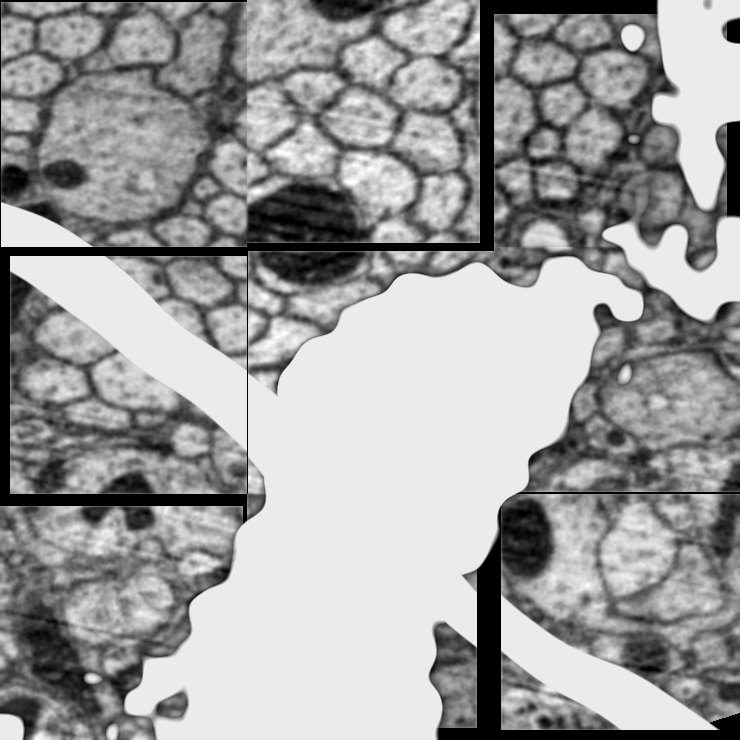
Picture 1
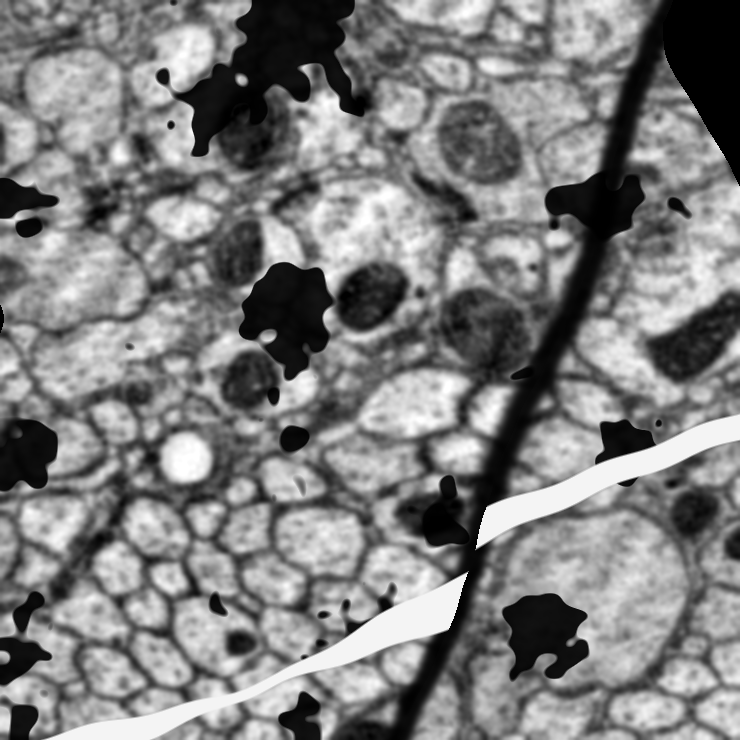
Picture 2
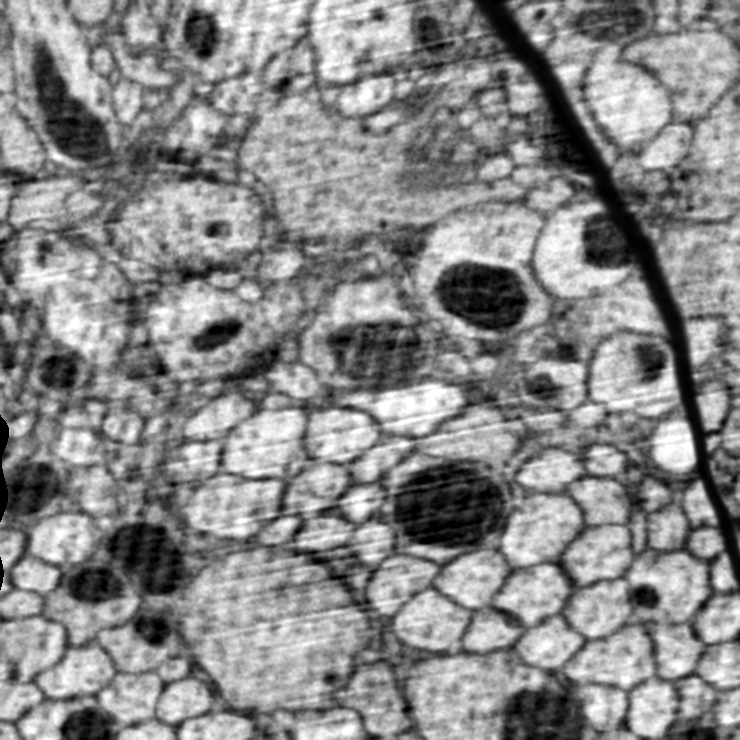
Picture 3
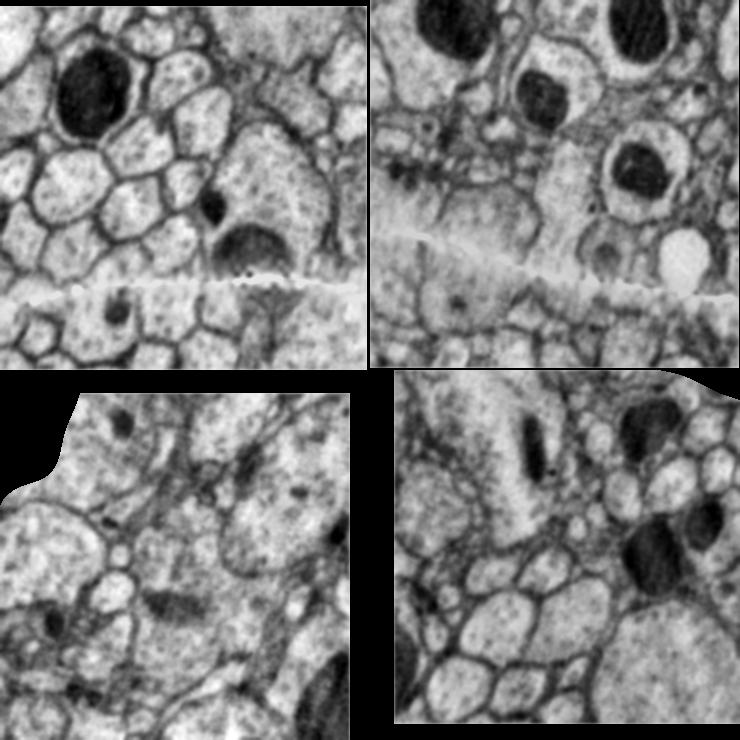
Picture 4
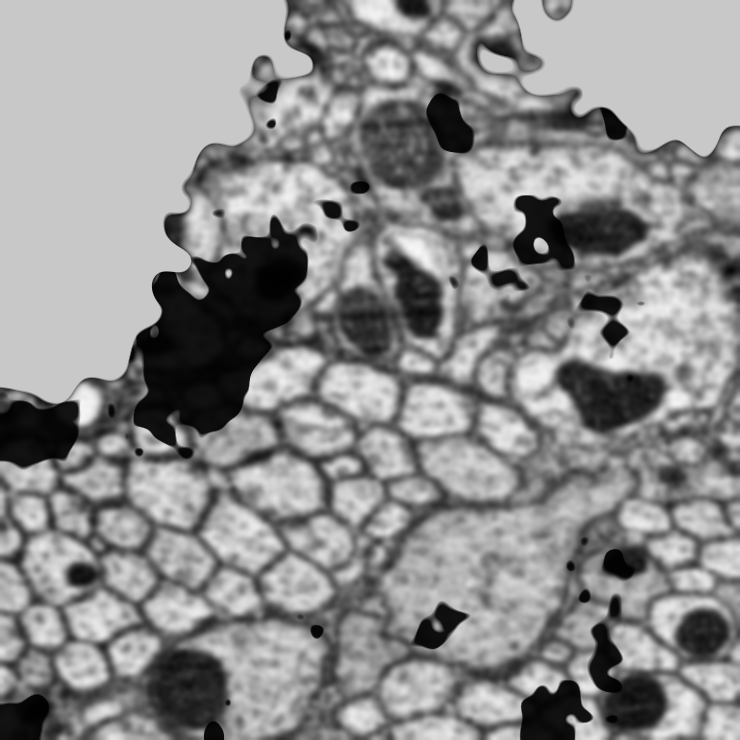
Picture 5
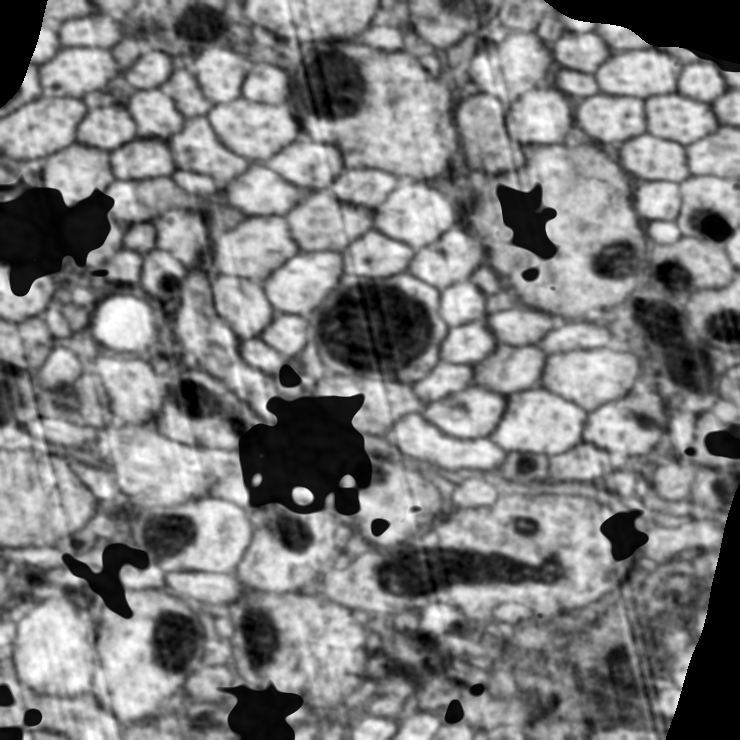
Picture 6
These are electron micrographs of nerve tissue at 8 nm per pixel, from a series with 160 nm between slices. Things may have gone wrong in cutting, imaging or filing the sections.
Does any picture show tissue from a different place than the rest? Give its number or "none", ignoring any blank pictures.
none

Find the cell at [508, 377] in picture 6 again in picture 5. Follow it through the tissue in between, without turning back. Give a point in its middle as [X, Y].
[390, 455]

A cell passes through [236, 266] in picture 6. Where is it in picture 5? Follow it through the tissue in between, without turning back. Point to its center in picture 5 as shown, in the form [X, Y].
[125, 527]

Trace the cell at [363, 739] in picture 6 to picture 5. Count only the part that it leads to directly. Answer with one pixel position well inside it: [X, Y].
[389, 64]

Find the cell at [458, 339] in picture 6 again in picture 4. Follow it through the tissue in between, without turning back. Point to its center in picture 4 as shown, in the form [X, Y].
[114, 13]

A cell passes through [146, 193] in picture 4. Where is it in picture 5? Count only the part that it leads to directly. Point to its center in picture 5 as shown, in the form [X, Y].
[181, 556]

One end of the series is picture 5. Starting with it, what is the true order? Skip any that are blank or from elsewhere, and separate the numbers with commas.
5, 2, 4, 3, 1, 6

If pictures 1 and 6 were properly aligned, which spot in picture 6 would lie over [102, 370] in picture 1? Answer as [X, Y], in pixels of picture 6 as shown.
[558, 411]

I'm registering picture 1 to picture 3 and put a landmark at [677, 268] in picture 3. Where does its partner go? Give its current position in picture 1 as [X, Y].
[645, 403]

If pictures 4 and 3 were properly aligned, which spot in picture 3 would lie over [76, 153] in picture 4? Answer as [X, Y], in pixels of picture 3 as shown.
[523, 521]

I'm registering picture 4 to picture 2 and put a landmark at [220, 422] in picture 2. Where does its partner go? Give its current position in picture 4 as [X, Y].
[671, 213]

